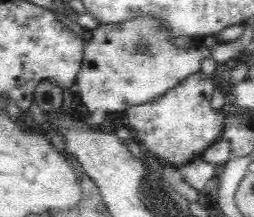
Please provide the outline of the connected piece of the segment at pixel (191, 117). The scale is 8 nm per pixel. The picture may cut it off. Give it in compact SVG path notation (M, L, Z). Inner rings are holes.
M201 71L189 75L181 84L167 89L157 99L130 107L127 111L127 127L134 131L133 137L144 150L148 150L165 163L187 163L199 158L209 145L221 136L223 114L211 109L211 96L216 85Z

